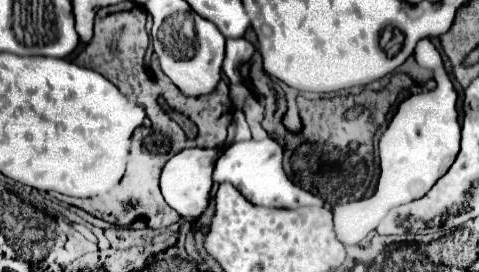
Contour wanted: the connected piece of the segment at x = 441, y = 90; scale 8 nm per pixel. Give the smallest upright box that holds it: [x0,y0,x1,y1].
[332,40,460,244]

